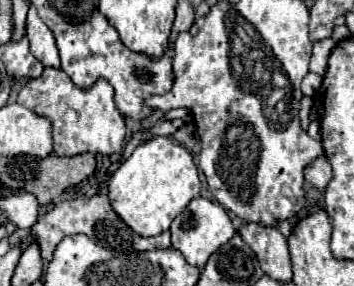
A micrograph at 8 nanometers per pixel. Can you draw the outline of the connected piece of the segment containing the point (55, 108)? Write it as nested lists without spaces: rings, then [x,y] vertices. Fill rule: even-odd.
[[[47,67],[39,79],[23,85],[17,103],[53,121],[53,153],[59,157],[71,157],[81,153],[113,155],[121,153],[125,147],[125,121],[115,107],[113,87],[103,79],[97,81],[89,91],[81,91],[71,83],[65,71]]]

